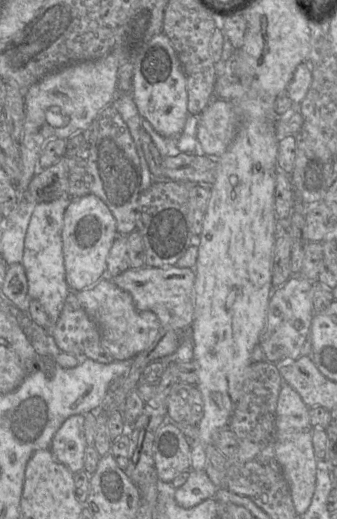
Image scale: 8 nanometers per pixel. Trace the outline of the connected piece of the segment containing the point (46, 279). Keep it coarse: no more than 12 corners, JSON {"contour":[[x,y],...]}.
{"contour":[[70,199],[37,203],[24,241],[28,295],[56,323],[71,291],[61,232]]}

